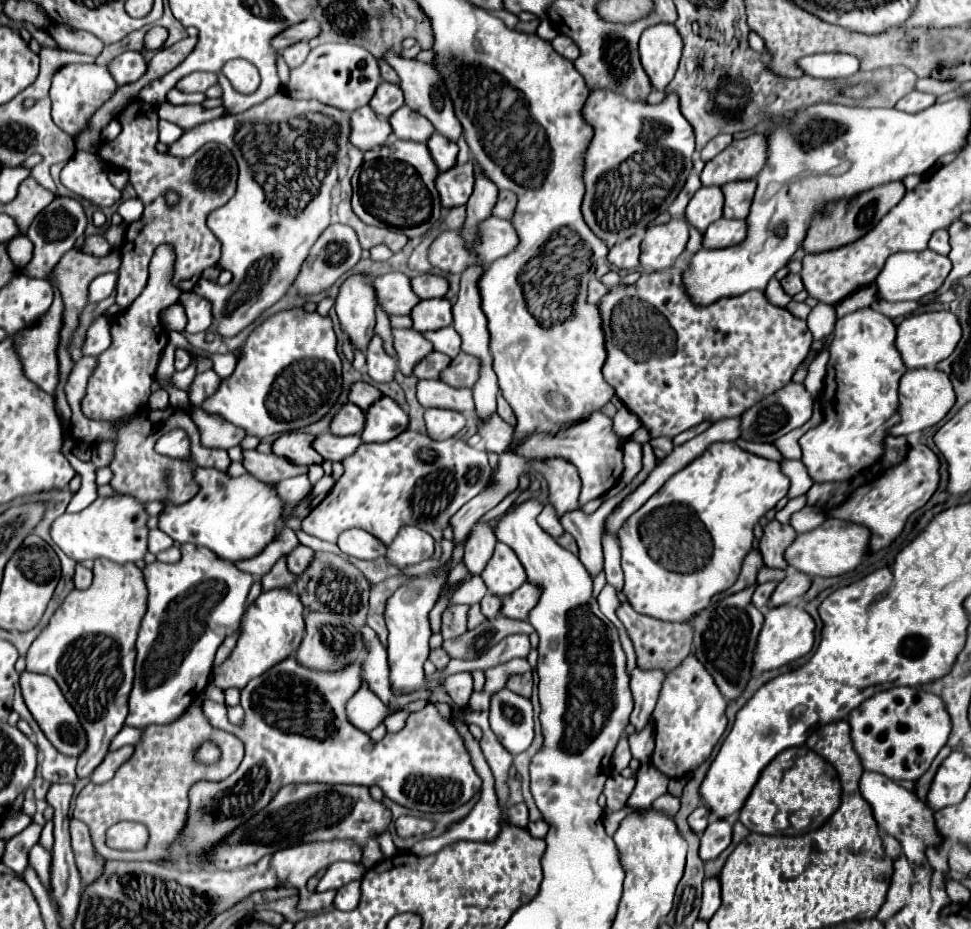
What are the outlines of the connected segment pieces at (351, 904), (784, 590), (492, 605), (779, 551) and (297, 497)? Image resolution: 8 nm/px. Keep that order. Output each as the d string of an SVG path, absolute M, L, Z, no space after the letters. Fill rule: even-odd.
M351 881L337 889L337 897L333 901L335 909L339 911L353 911L361 899L361 881Z
M787 569L787 577L779 583L779 587L775 589L769 607L779 607L779 605L787 605L797 601L803 593L807 593L807 589L811 587L811 577L807 577L807 573L799 573L797 569Z
M487 593L487 595L483 597L483 601L481 601L481 611L483 611L483 615L485 615L487 619L499 617L499 613L501 613L501 599L499 599L497 595Z
M771 521L765 529L763 529L763 539L759 543L759 551L763 557L765 567L771 569L787 569L787 561L783 557L787 545L791 545L791 539L797 537L795 529L791 525L783 525L779 521Z
M297 475L297 477L285 479L285 481L281 481L281 483L279 483L279 495L285 499L285 503L301 504L312 494L312 489L307 494L309 487L311 487L311 483L309 483L307 475ZM305 495L307 496L305 497Z

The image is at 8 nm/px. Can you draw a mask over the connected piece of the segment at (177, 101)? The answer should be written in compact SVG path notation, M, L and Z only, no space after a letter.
M171 89L167 95L167 101L173 105L189 105L189 103L201 103L205 99L205 93L181 93L177 89Z

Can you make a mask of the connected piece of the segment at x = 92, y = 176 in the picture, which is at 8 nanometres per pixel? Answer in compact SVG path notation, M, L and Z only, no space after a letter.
M75 153L75 157L71 157L71 161L61 171L61 183L69 191L99 207L109 207L121 197L121 191L115 189L107 179L101 157L93 153Z

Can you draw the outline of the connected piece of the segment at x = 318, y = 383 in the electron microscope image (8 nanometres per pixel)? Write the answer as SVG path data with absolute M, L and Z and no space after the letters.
M289 309L289 311L281 311L273 317L269 317L267 321L263 321L245 341L245 345L241 347L241 355L237 359L237 367L235 371L227 377L227 379L221 379L221 385L219 389L213 393L213 397L209 397L207 401L201 403L201 409L209 415L219 415L221 419L225 419L227 423L233 423L241 429L245 429L247 435L255 435L255 437L267 437L267 435L277 435L277 433L289 433L289 431L295 431L299 427L305 427L305 425L311 425L315 421L319 421L323 415L327 415L331 411L331 407L335 405L335 399L339 397L339 381L341 381L341 359L337 355L337 349L335 349L335 333L333 333L333 325L331 325L331 319L329 317L321 317L317 311L315 313L307 313L305 309Z

